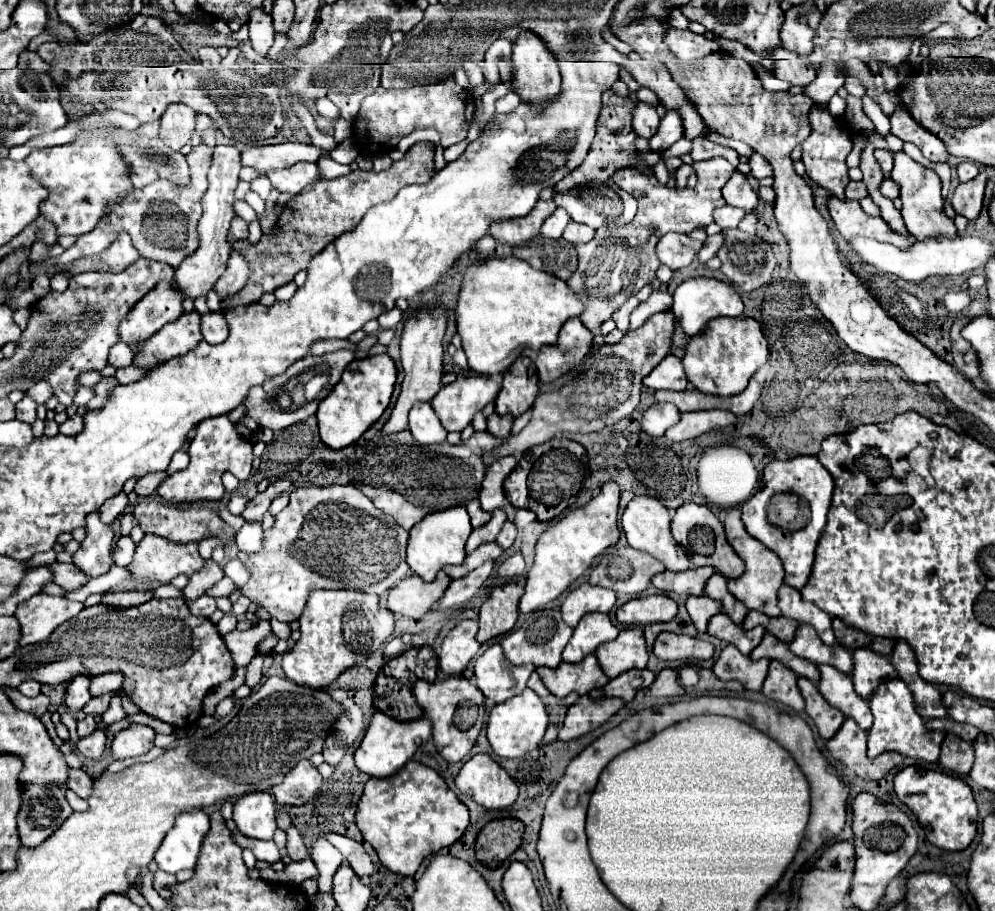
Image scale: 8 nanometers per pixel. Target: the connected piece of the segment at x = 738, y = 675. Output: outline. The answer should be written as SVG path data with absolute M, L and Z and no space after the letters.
M726 646L720 652L720 658L716 660L712 672L720 680L738 680L744 684L746 690L760 692L762 682L768 674L768 664L770 664L768 658L752 660L752 658L740 654L740 650L736 650L736 646Z

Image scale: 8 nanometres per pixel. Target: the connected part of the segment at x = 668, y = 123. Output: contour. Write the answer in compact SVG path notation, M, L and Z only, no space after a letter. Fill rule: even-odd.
M668 110L666 116L660 122L658 132L648 140L650 150L652 152L664 152L668 150L676 140L680 140L684 134L682 130L682 118L678 114L678 110Z

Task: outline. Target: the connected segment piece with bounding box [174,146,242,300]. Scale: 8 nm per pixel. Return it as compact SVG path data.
M216 146L214 156L212 156L212 168L208 174L208 192L202 196L202 218L198 222L198 236L200 236L200 246L198 250L188 256L180 268L174 274L174 288L184 296L184 298L200 298L206 296L220 274L224 272L226 260L232 254L232 244L226 240L228 226L232 220L232 200L234 200L234 188L238 184L238 172L240 172L240 148L238 146Z

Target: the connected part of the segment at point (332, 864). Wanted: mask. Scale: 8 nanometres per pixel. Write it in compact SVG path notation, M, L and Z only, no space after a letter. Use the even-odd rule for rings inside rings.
M319 838L312 846L311 858L319 871L317 894L331 893L333 876L344 862L344 857L328 840Z

